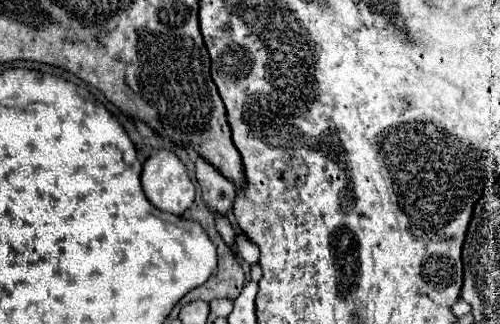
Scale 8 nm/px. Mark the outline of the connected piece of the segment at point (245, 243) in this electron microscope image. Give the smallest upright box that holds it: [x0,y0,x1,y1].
[234,234,260,260]

